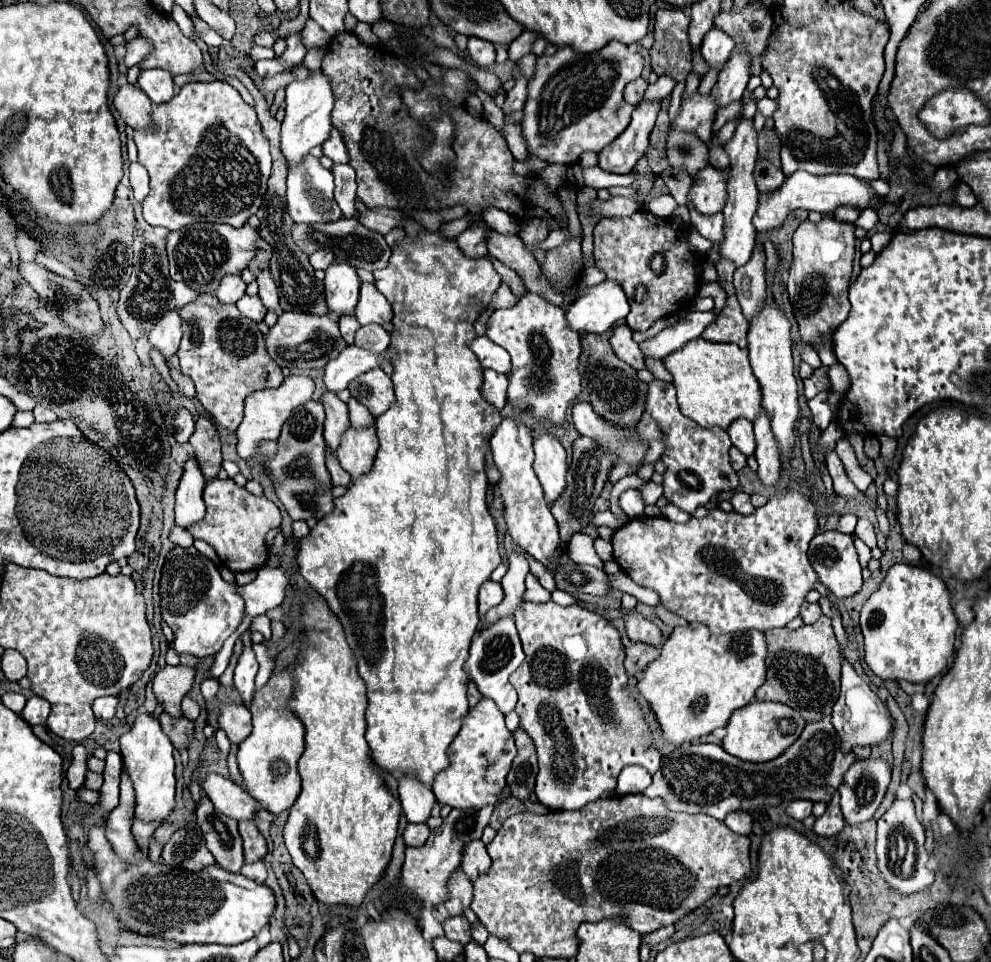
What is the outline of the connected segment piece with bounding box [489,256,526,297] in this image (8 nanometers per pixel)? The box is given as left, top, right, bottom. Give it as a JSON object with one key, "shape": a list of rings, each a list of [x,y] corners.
{"shape":[[[489,256],[489,259],[491,260],[494,269],[500,273],[500,277],[510,285],[512,293],[514,293],[516,297],[522,297],[522,295],[526,293],[526,287],[524,287],[524,283],[522,283],[522,279],[520,279],[510,267],[507,267],[496,258]]]}

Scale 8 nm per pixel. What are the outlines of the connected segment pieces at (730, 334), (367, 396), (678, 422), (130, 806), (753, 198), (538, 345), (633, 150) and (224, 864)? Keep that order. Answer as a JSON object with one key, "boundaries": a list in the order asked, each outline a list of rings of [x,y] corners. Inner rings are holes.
{"boundaries":[[[[730,295],[726,299],[726,307],[704,329],[702,337],[714,343],[736,343],[738,347],[746,347],[746,333],[748,333],[748,319],[744,317],[736,295]]],[[[370,369],[362,373],[354,383],[350,383],[350,393],[354,399],[364,403],[364,407],[374,415],[382,415],[394,403],[394,389],[390,377],[380,369]]],[[[650,381],[648,395],[646,395],[646,413],[658,423],[660,433],[664,435],[664,455],[662,461],[666,465],[664,471],[664,497],[676,505],[678,509],[692,513],[696,507],[706,505],[710,497],[718,491],[736,489],[738,477],[730,465],[728,449],[732,447],[726,429],[722,427],[700,427],[692,419],[684,417],[676,403],[676,391],[672,383],[664,381]]],[[[122,771],[120,775],[120,805],[108,815],[106,829],[108,829],[108,839],[114,847],[114,851],[124,859],[132,859],[136,851],[136,841],[132,837],[132,819],[134,819],[134,787],[132,779],[126,777]]],[[[740,117],[734,137],[724,145],[724,151],[730,157],[730,169],[732,169],[732,177],[728,179],[728,201],[724,207],[724,231],[726,231],[726,243],[720,245],[720,255],[724,259],[734,261],[736,265],[746,265],[748,259],[752,257],[752,249],[756,245],[756,231],[752,225],[752,217],[754,211],[758,207],[758,189],[752,177],[754,171],[754,163],[758,159],[758,149],[756,149],[758,137],[754,131],[754,123],[750,119]]],[[[526,293],[514,307],[508,309],[496,309],[494,315],[490,317],[488,323],[488,333],[486,333],[494,343],[504,347],[510,357],[512,357],[512,371],[508,375],[510,387],[508,387],[508,401],[514,407],[528,407],[532,409],[534,417],[538,417],[544,423],[554,423],[560,425],[564,423],[564,413],[570,401],[574,401],[582,389],[580,385],[580,373],[578,373],[578,359],[582,353],[580,337],[574,335],[566,327],[564,319],[564,309],[556,307],[542,297],[534,293]]],[[[642,101],[634,109],[632,123],[626,127],[626,131],[614,143],[610,143],[610,147],[604,147],[602,153],[598,153],[598,167],[618,175],[632,173],[636,161],[644,155],[648,147],[648,137],[658,111],[660,101]]],[[[208,797],[202,799],[196,815],[206,839],[206,847],[212,851],[216,863],[226,871],[240,873],[244,865],[244,849],[242,837],[238,833],[238,823],[234,819],[222,817]]]]}

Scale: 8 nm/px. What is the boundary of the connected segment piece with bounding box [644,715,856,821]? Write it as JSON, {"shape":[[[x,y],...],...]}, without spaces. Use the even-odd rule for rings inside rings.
{"shape":[[[824,715],[818,721],[806,723],[800,739],[794,741],[782,757],[758,765],[728,755],[720,745],[700,743],[678,747],[662,757],[660,769],[654,773],[654,781],[644,795],[664,799],[670,811],[706,813],[720,821],[732,809],[752,811],[762,805],[780,805],[780,801],[794,799],[828,803],[836,793],[846,767],[856,759],[852,751],[848,755],[842,753],[840,739],[834,737],[836,731],[830,723],[830,715]]]}

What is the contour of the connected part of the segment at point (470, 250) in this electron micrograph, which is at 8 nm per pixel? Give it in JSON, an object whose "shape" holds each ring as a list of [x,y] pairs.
{"shape":[[[476,221],[472,227],[468,227],[462,235],[458,235],[458,247],[468,257],[484,257],[488,253],[488,233],[492,229],[486,225],[486,221]]]}

